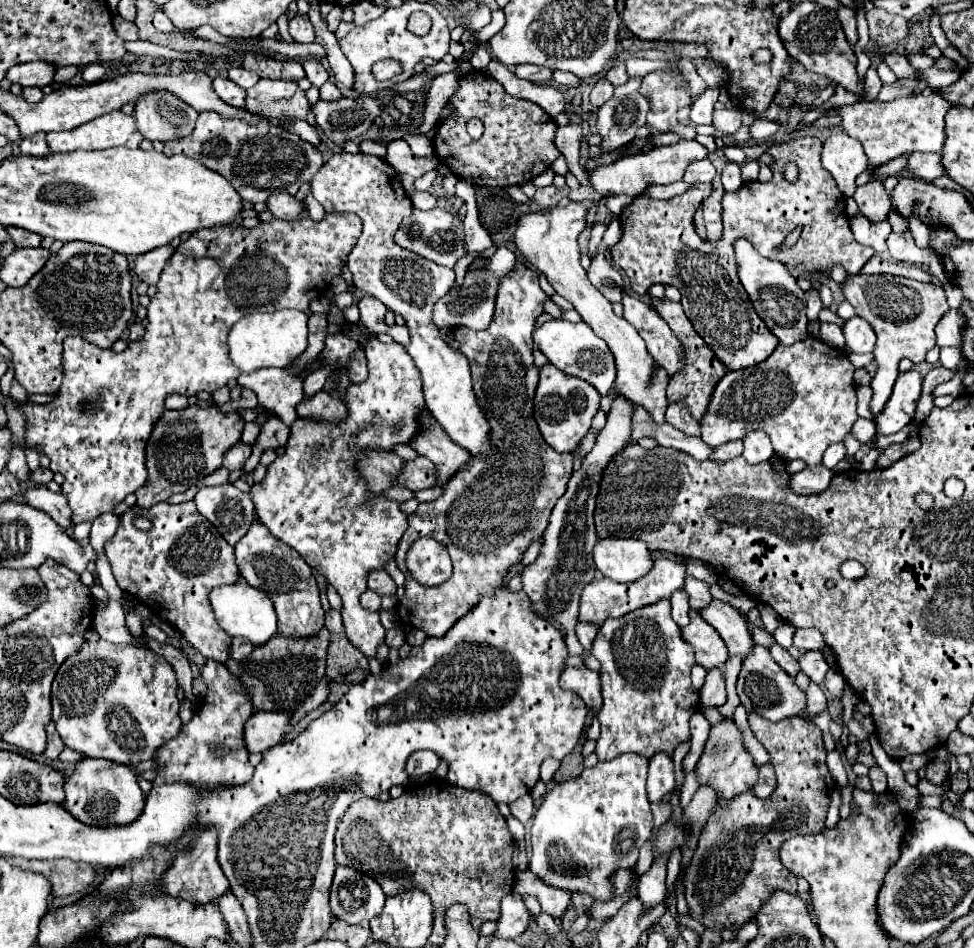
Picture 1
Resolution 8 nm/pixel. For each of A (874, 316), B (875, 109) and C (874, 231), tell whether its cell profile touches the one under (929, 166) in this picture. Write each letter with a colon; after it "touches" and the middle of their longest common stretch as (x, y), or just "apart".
A: apart
B: touches (924, 152)
C: apart

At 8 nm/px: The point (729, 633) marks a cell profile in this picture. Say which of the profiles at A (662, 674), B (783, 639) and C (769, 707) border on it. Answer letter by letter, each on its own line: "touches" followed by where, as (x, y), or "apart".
A: apart
B: apart
C: touches (749, 652)

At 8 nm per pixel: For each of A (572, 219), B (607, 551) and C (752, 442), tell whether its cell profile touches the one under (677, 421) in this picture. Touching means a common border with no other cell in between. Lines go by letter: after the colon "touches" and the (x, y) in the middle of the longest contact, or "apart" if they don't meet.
A: touches (665, 411)
B: apart
C: apart

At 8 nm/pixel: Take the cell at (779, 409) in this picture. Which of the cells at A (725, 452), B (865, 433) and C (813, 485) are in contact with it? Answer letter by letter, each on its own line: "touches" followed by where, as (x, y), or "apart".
A: touches (727, 442)
B: touches (853, 424)
C: touches (813, 466)

